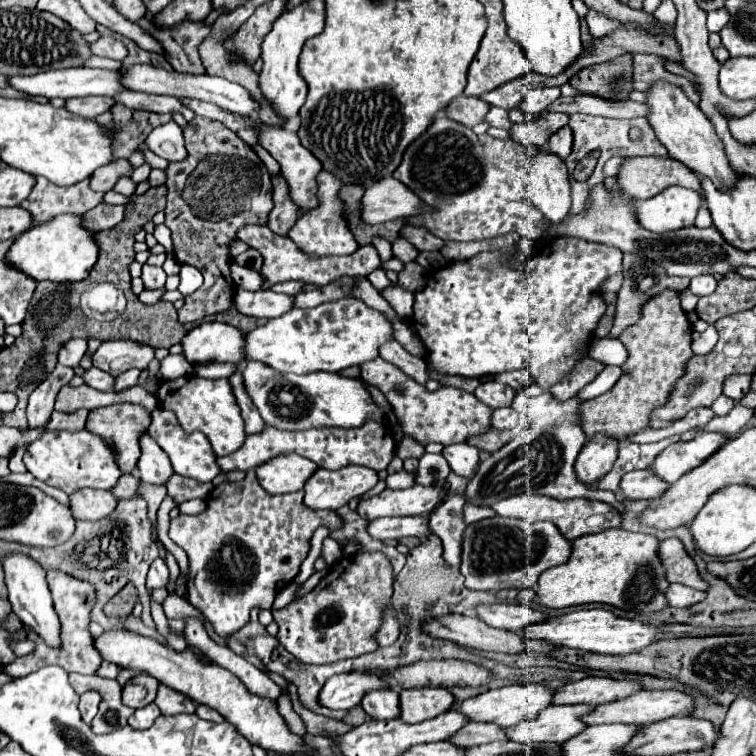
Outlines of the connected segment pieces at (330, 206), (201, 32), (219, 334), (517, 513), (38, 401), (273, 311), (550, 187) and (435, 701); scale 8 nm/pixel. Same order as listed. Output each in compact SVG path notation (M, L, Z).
M320 172L318 174L320 206L312 212L304 212L304 214L300 212L298 222L288 233L288 237L294 241L294 244L298 245L299 249L312 258L346 256L346 254L352 254L358 248L350 230L346 230L346 222L342 222L342 206L338 206L338 190L340 190L340 182L332 174Z
M144 16L142 22L144 30L152 32L168 52L168 62L176 72L182 74L204 74L202 60L198 56L200 42L210 34L210 28L204 22L182 22L172 30L160 30L152 26L152 18Z
M204 322L182 338L182 356L190 364L242 362L242 332L222 322Z
M516 494L516 496L496 502L492 508L496 510L498 516L504 516L504 518L520 518L526 522L550 520L558 526L562 536L568 540L576 540L578 536L586 536L586 534L596 534L604 528L620 528L620 524L622 524L622 516L618 514L616 508L612 508L610 504L586 500L586 498L574 498L574 500L562 502L562 500L550 498L550 496L540 496L540 494Z
M58 364L50 378L46 378L28 398L28 408L26 408L26 418L30 428L44 428L50 422L50 416L54 412L54 400L58 390L68 384L74 376L74 370L68 366Z
M238 290L236 292L236 310L244 316L254 316L254 318L278 318L286 310L292 308L292 296L286 294L276 294L272 290Z
M538 150L528 168L528 190L534 206L544 214L548 222L562 224L572 208L566 164L552 154Z
M408 688L400 690L400 714L398 718L406 724L416 724L426 718L436 718L438 714L450 710L454 696L446 688Z

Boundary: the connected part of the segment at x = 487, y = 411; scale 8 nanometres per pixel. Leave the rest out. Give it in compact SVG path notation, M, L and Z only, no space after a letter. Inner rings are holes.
M376 356L374 360L364 362L360 366L360 378L366 384L376 386L384 394L384 398L388 400L396 418L402 424L404 436L416 440L422 446L426 446L430 442L440 442L444 446L466 442L470 436L486 434L492 426L490 418L492 418L494 410L490 406L486 406L484 402L480 402L474 394L468 394L468 392L464 392L460 388L452 388L452 386L442 386L440 390L430 392L430 390L426 390L426 386L418 384L416 380L406 376L398 366L386 362L380 356Z

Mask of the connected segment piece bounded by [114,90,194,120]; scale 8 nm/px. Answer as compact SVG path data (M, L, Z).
M122 90L114 94L116 102L122 102L128 108L138 108L138 110L150 110L150 112L182 112L186 120L190 120L194 114L192 110L184 108L174 96L158 96L158 94L146 94L146 92L132 92L132 90Z

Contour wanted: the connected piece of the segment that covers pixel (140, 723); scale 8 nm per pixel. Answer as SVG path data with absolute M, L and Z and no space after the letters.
M150 704L146 708L138 708L130 718L128 718L128 724L134 728L134 730L146 730L154 724L154 720L160 716L160 710L156 704Z

